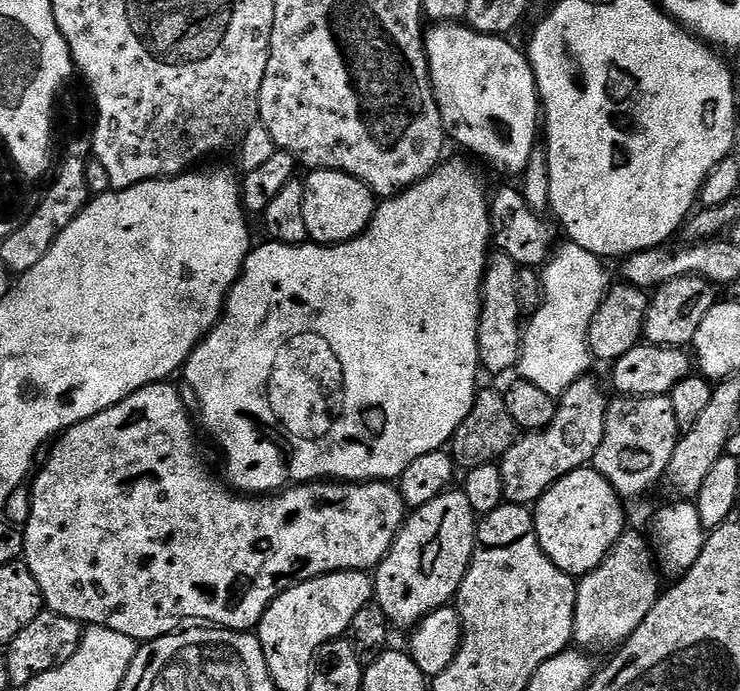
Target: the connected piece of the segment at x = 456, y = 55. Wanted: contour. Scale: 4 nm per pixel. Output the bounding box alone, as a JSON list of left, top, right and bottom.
[424,22,542,174]

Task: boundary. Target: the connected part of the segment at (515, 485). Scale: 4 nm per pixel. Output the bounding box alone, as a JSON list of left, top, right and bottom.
[499,374,609,506]

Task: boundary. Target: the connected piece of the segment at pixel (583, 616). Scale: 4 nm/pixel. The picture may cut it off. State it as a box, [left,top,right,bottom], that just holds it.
[572,531,662,650]

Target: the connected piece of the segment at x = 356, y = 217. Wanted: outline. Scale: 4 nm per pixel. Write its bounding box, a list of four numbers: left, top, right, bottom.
[302,170,377,244]

